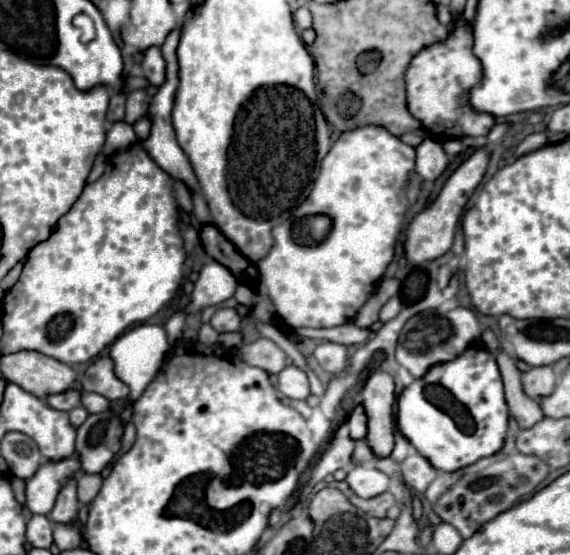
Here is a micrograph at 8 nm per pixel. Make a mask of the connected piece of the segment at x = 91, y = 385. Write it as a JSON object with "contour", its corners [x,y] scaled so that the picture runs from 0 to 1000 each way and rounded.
{"contour":[[[174,643],[167,647],[156,665],[149,668],[142,694],[149,705],[174,708],[198,723],[198,715],[223,715],[223,697],[216,686],[209,686],[195,665],[195,643]]]}

